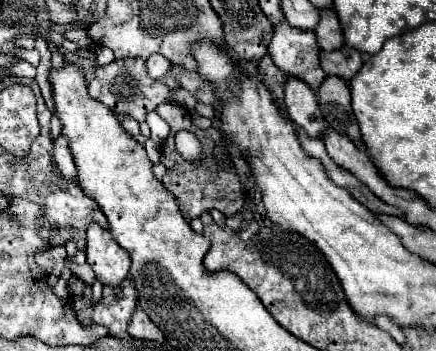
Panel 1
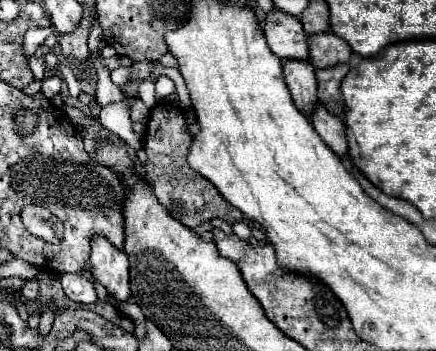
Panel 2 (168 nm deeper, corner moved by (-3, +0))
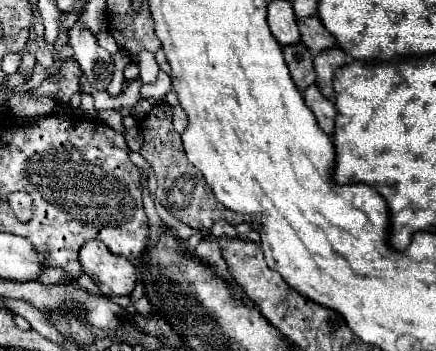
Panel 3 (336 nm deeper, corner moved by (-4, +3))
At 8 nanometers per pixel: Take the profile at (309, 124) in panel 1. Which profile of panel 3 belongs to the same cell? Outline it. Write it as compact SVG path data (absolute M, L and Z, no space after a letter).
M303 43L283 47L283 55L285 55L285 63L287 63L291 77L293 77L295 85L299 87L299 91L305 91L305 87L315 83L313 59L311 59L311 53L307 51L307 47L303 47Z

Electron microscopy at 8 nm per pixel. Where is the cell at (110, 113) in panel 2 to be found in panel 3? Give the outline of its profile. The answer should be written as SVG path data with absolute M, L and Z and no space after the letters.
M159 71L155 83L141 87L141 95L143 95L143 99L147 99L147 97L161 99L169 89L171 89L171 77L165 71Z

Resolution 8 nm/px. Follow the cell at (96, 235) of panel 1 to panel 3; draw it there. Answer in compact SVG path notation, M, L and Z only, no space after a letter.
M87 241L81 251L79 251L79 263L83 267L83 273L89 275L93 279L93 283L99 287L99 291L107 297L115 297L115 295L129 295L135 289L137 283L137 267L121 257L111 253L101 241Z

